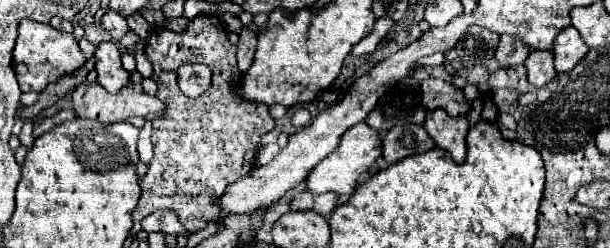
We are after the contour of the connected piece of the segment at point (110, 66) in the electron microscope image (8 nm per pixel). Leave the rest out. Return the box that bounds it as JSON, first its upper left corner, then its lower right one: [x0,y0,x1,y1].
[95,42,129,94]

